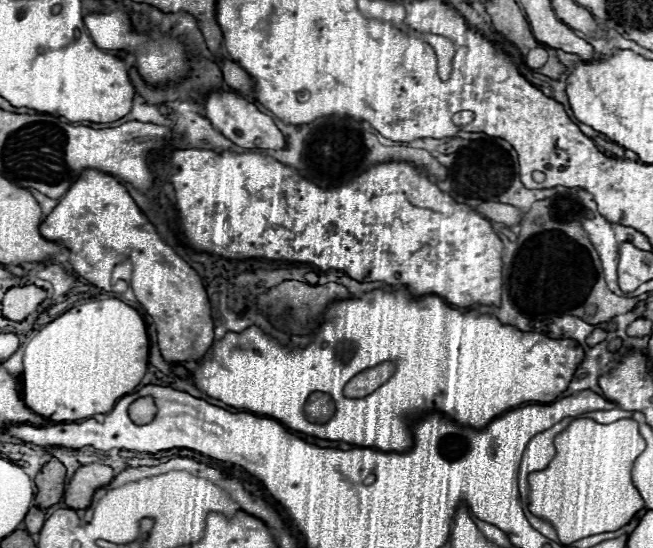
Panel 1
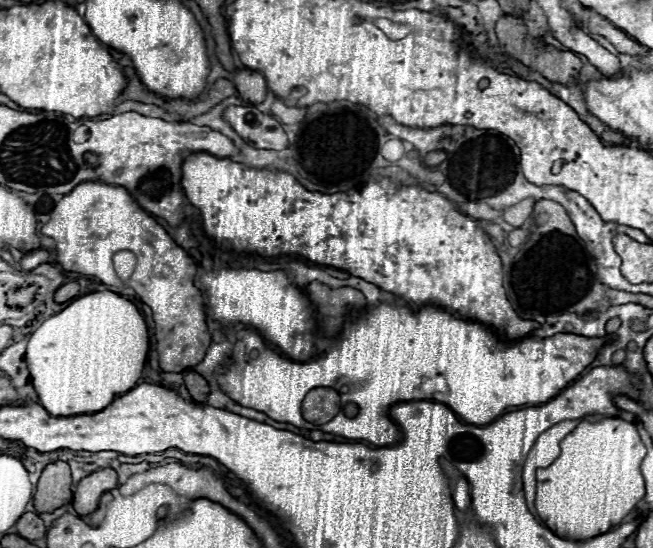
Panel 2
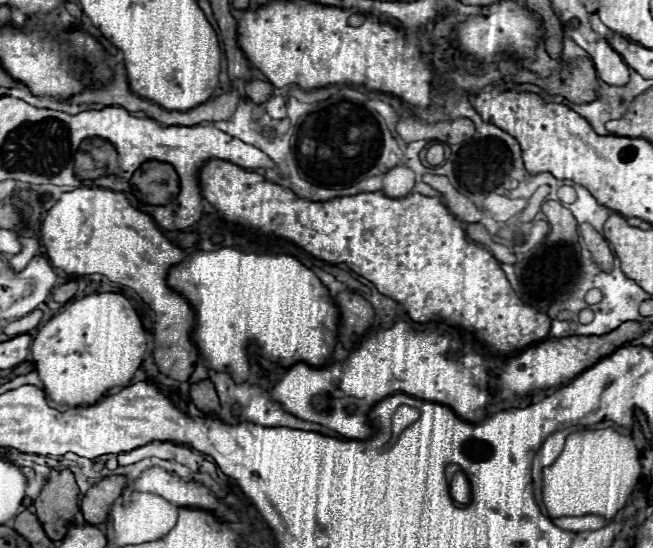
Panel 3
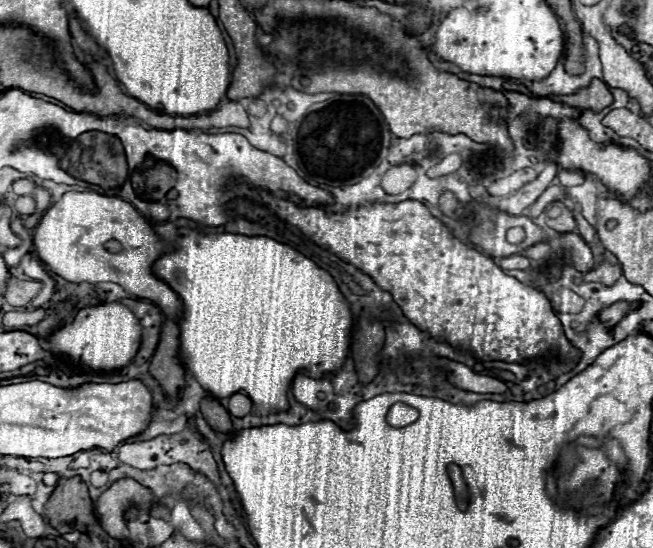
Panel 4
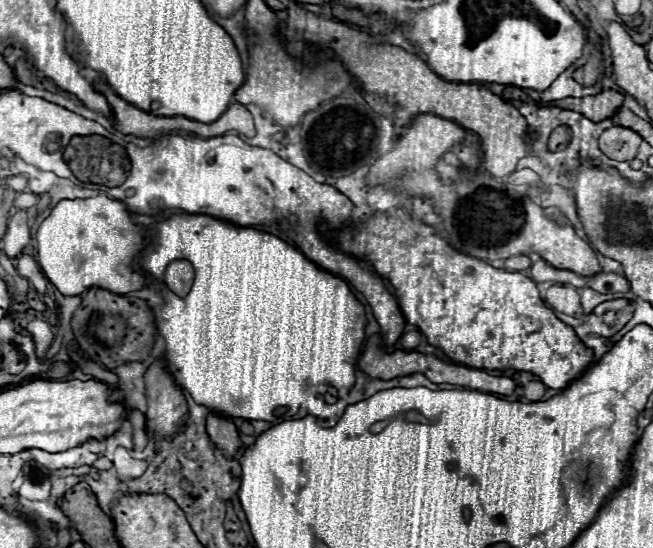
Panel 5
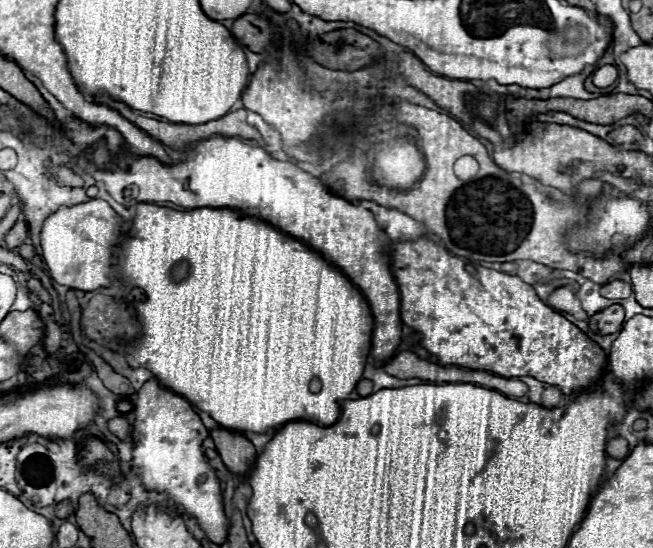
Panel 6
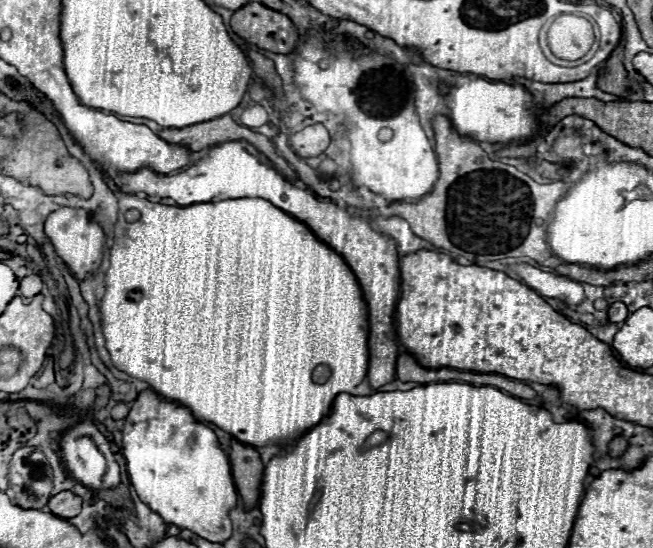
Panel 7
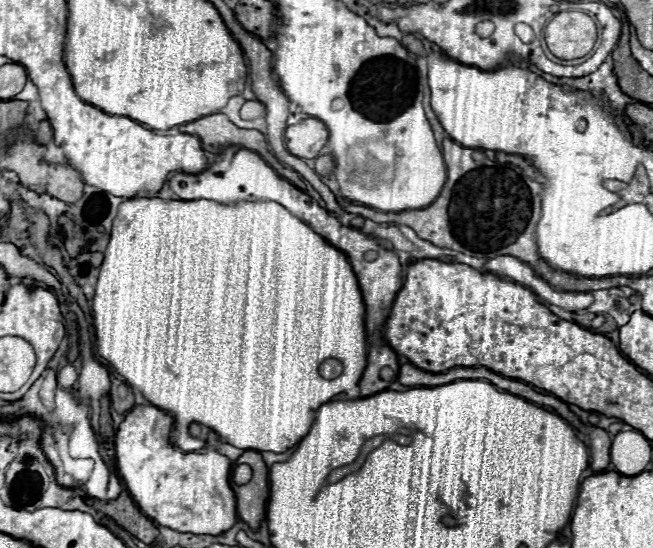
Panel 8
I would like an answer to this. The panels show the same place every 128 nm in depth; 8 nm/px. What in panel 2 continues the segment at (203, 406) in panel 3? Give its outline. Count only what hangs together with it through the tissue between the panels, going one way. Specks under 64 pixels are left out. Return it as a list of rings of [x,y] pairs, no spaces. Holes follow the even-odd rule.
[[[190,368],[182,372],[182,378],[184,378],[184,384],[186,384],[188,392],[192,394],[192,398],[194,398],[196,402],[204,402],[206,396],[208,396],[208,390],[210,390],[208,382],[206,382],[198,372],[194,372],[194,370],[190,370]]]

